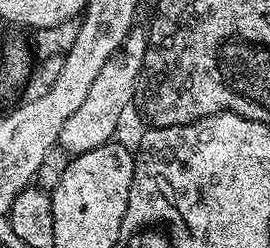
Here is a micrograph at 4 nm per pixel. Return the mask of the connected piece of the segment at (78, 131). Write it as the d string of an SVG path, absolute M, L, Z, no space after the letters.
M136 23L123 40L123 46L101 67L97 79L93 79L93 87L89 87L89 95L81 102L81 107L65 119L61 127L58 148L64 149L68 155L93 151L93 147L101 147L112 140L111 137L119 129L119 120L127 109L127 104L134 102L137 97L139 73L143 70L143 60L147 50L146 24Z

